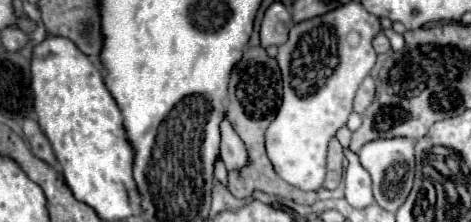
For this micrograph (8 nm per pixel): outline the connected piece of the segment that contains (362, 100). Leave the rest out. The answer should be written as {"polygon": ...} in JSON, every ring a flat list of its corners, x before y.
{"polygon":[[366,76,364,78,364,82,360,84,360,88,358,88,358,92,356,92,356,98,354,98,354,110,358,112,358,114,362,114,368,106,370,106,370,102,372,102,372,98,374,98,374,78,372,76]]}

